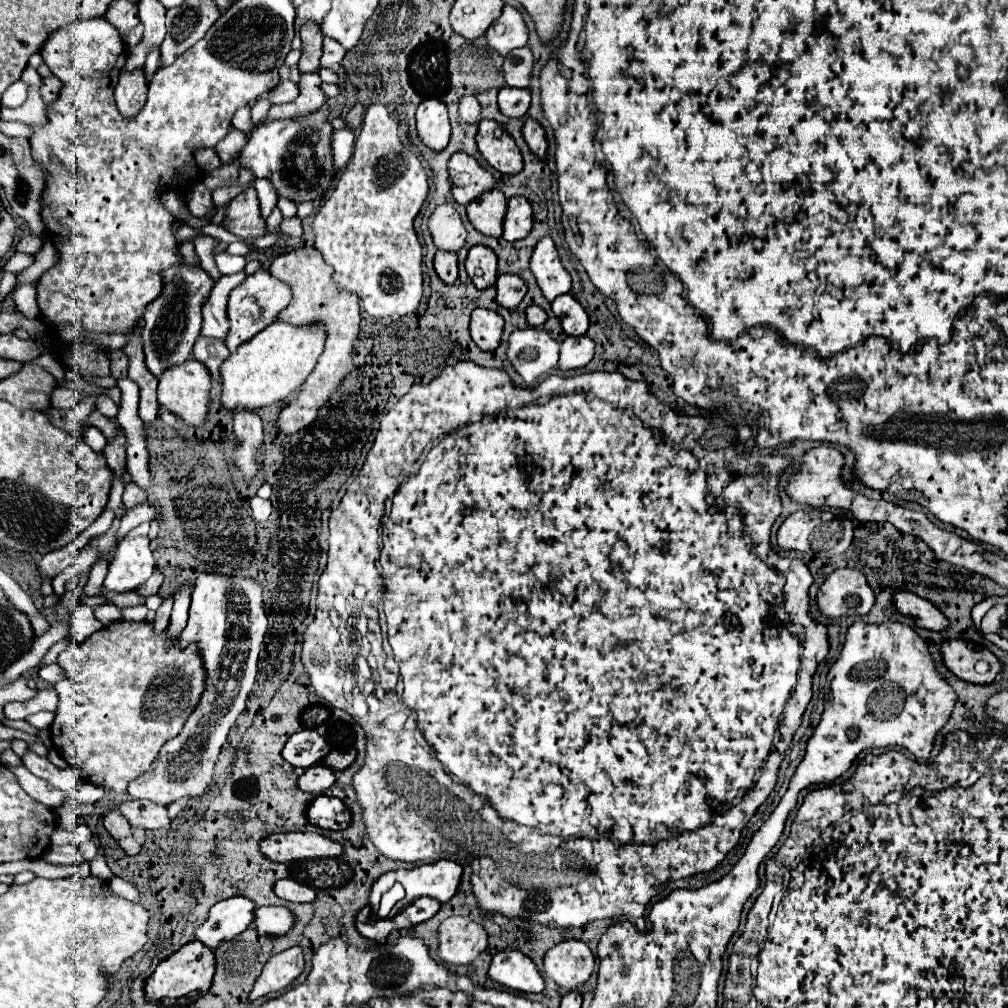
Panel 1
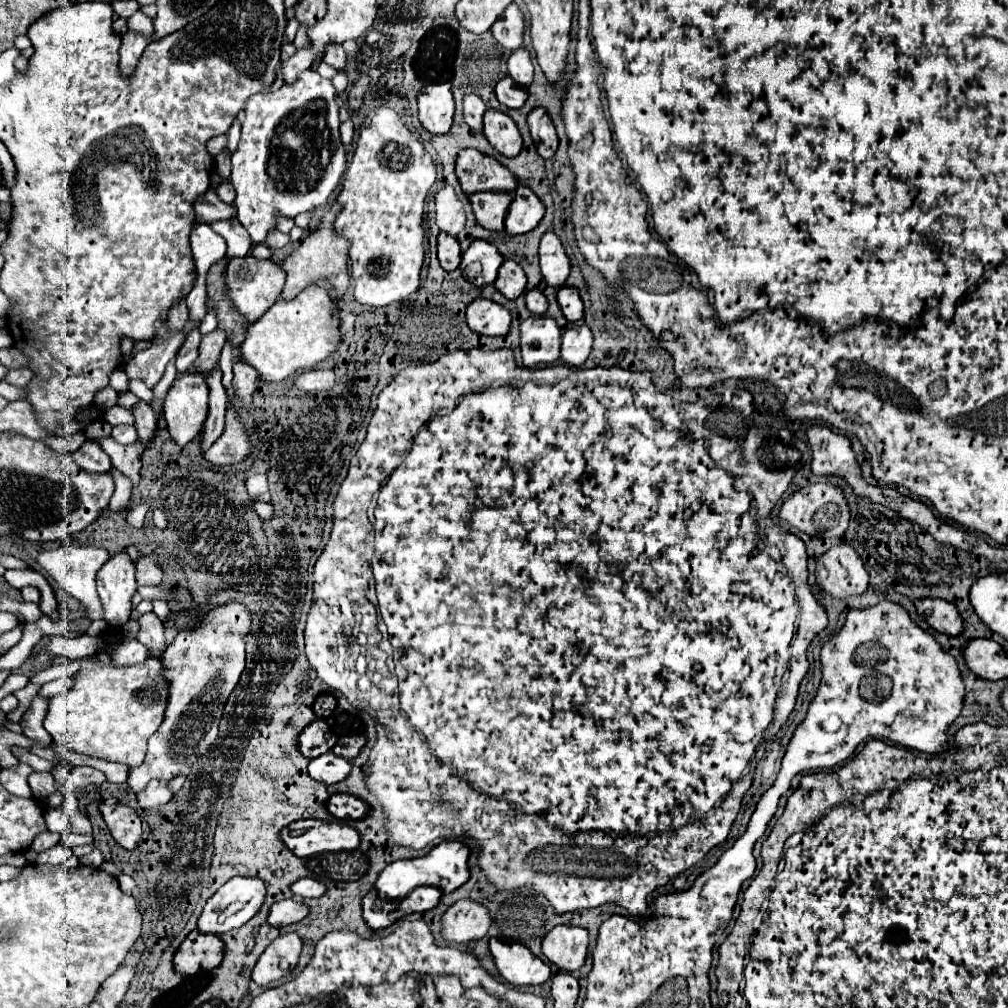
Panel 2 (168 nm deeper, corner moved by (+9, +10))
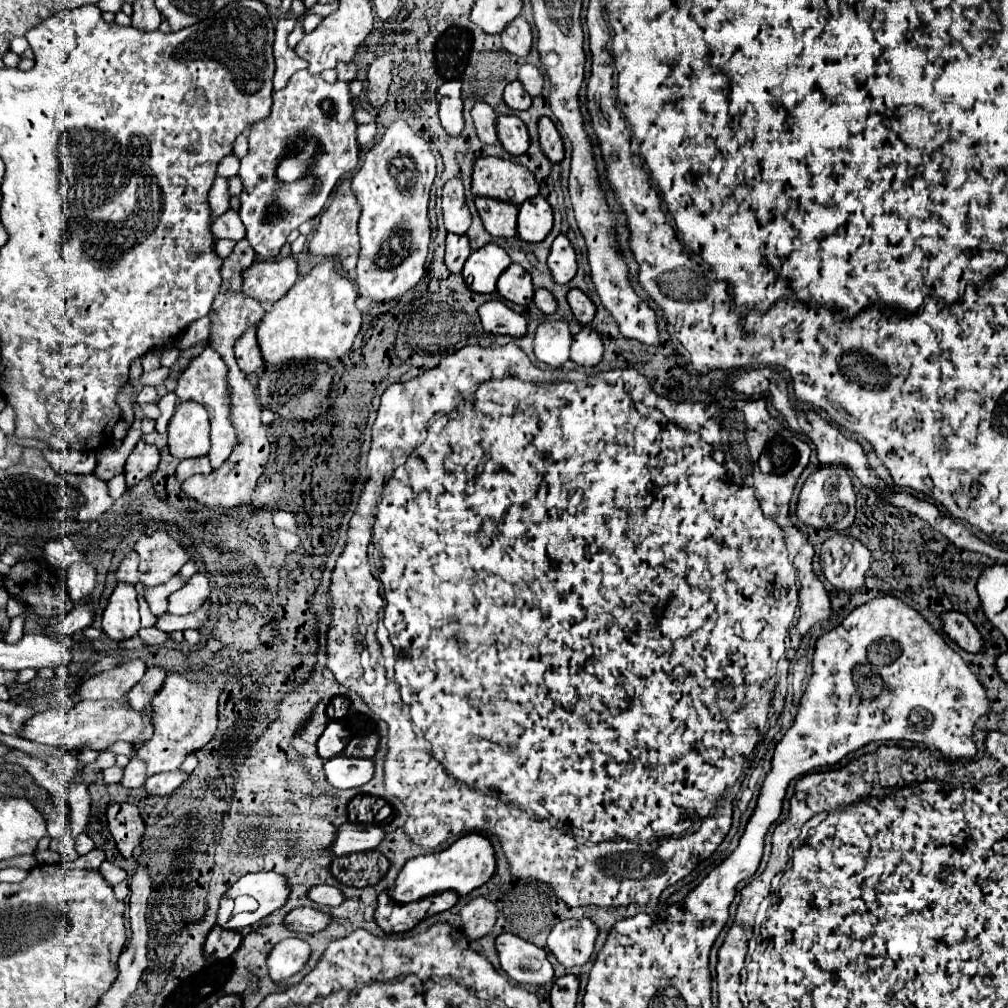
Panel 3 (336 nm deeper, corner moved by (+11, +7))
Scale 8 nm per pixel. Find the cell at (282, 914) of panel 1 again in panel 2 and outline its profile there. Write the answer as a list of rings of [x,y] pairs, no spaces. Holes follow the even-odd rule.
[[[285,899],[285,901],[273,903],[267,921],[269,921],[269,925],[285,927],[285,925],[293,925],[293,923],[303,921],[307,917],[307,913],[309,913],[309,907],[303,901]]]

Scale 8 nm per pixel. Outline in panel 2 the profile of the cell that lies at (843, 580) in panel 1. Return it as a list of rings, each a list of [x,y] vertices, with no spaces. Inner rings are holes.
[[[835,545],[825,551],[817,559],[815,575],[817,585],[837,599],[861,595],[869,585],[865,563],[851,545]]]

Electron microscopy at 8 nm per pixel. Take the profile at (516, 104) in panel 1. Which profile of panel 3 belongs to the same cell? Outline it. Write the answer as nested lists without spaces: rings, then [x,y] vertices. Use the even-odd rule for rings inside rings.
[[[509,82],[503,92],[503,100],[511,110],[527,110],[531,106],[531,96],[523,90],[521,82]]]

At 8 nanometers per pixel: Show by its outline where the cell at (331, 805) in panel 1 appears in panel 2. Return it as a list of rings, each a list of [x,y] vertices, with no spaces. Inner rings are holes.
[[[341,793],[341,795],[333,795],[327,803],[327,809],[337,817],[337,819],[351,819],[351,821],[359,821],[365,819],[371,811],[369,803],[361,801],[355,795],[349,793]]]

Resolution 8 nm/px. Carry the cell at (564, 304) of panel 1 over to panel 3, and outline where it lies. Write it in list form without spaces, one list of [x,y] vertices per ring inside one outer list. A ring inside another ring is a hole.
[[[569,290],[567,292],[567,302],[569,302],[569,306],[571,306],[571,312],[573,312],[573,316],[575,316],[575,320],[579,322],[579,324],[589,324],[591,320],[593,320],[593,316],[595,316],[595,306],[593,306],[593,302],[581,292],[581,290]]]

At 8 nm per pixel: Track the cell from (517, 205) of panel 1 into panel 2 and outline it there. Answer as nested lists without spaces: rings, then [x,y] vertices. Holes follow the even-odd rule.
[[[521,185],[513,195],[513,203],[505,219],[505,231],[511,235],[533,231],[541,223],[543,215],[545,205],[541,203],[541,199],[537,199],[537,195],[529,187]]]

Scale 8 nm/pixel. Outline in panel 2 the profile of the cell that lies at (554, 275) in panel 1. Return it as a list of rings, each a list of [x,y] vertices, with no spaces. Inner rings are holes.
[[[547,231],[541,239],[539,263],[541,263],[541,273],[547,281],[547,285],[561,287],[565,283],[565,279],[569,277],[569,271],[571,271],[569,257],[565,253],[561,239],[553,231]]]

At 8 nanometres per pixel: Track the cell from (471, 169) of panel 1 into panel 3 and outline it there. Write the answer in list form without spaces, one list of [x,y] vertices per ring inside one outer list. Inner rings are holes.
[[[481,156],[473,164],[471,192],[475,196],[489,196],[519,206],[527,198],[539,194],[539,184],[525,166],[493,156]]]

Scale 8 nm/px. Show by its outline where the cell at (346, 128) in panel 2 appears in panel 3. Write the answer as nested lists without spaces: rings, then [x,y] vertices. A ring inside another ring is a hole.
[[[359,124],[359,126],[357,126],[357,142],[359,142],[361,146],[371,144],[373,138],[375,138],[375,134],[377,134],[375,124]]]

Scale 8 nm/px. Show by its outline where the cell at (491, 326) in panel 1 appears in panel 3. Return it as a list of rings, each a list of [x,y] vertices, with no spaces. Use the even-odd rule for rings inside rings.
[[[485,302],[479,308],[479,318],[487,334],[509,334],[519,338],[527,332],[525,318],[501,302]]]

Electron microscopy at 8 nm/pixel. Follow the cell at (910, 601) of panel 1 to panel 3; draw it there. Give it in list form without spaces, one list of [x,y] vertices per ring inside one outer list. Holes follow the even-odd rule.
[[[951,610],[951,612],[943,612],[939,618],[941,618],[941,624],[943,624],[943,632],[955,644],[959,644],[965,652],[981,652],[983,638],[965,614]]]

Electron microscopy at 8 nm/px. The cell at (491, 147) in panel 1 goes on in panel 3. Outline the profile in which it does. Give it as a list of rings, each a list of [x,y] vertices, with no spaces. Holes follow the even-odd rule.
[[[499,116],[497,118],[497,138],[499,138],[501,146],[513,156],[521,156],[529,148],[527,128],[517,116]]]

